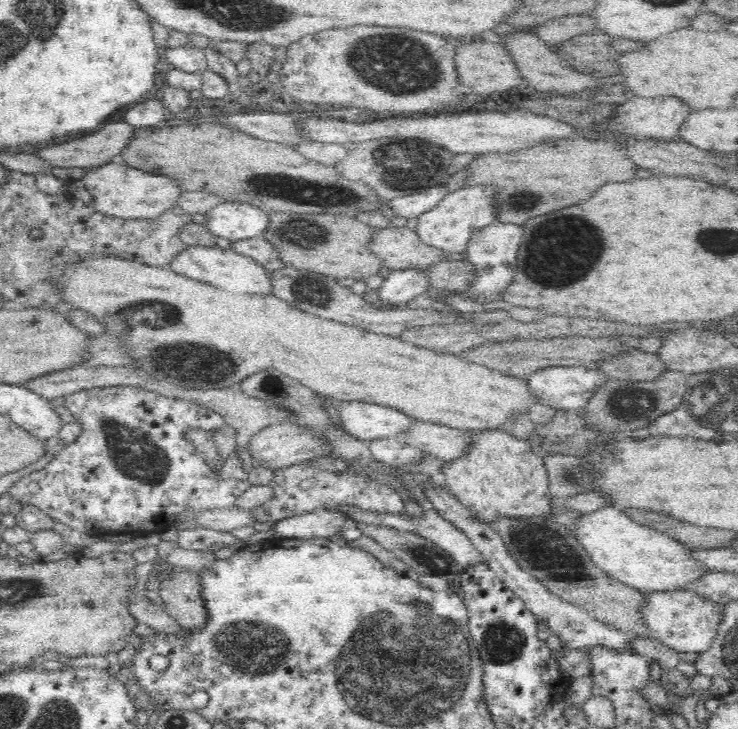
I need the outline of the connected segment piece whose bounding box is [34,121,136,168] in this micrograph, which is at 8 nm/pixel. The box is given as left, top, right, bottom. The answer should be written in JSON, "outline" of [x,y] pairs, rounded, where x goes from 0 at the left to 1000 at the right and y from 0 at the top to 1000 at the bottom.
{"outline":[[[169,166],[160,169],[149,167],[141,176],[133,177],[114,189],[91,193],[89,196],[79,196],[77,199],[68,198],[60,203],[49,203],[46,211],[61,217],[65,222],[81,230],[134,230],[138,226],[152,224],[152,217],[157,211],[165,211],[165,207],[184,188],[182,178],[184,178],[184,174]]]}

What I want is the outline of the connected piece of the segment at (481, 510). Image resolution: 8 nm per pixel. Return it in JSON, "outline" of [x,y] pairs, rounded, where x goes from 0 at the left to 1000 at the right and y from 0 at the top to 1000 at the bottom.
{"outline":[[[676,588],[653,591],[646,598],[646,608],[637,616],[636,624],[615,634],[603,635],[600,653],[596,660],[607,669],[607,675],[617,680],[629,698],[642,708],[646,715],[669,724],[672,728],[684,713],[713,713],[714,711],[740,709],[752,702],[751,680],[744,671],[744,656],[734,624],[722,617],[720,608],[713,604],[694,601],[687,593]]]}

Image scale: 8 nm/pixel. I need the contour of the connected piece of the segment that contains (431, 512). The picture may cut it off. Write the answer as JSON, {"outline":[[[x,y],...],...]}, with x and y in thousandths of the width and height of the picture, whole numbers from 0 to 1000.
{"outline":[[[580,693],[575,700],[572,708],[564,711],[564,708],[553,708],[550,702],[515,702],[515,701],[497,701],[488,697],[469,697],[469,701],[476,705],[478,713],[493,720],[504,722],[520,722],[522,724],[528,724],[537,727],[538,730],[547,730],[553,733],[561,733],[569,735],[591,749],[604,754],[621,774],[623,774],[630,781],[637,779],[637,776],[660,776],[664,781],[664,770],[659,770],[659,764],[653,761],[653,757],[648,754],[648,750],[642,749],[640,739],[629,731],[629,728],[621,726],[615,716],[607,711],[602,711],[599,702],[593,702],[584,693]]]}

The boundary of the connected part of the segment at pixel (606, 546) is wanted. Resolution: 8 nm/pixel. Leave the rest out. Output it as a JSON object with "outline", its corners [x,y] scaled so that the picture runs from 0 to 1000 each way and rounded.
{"outline":[[[835,697],[795,704],[791,706],[791,716],[786,716],[786,723],[783,741],[805,767],[805,775],[821,783],[827,791],[847,798],[878,818],[932,809],[935,804],[943,804],[946,797],[955,796],[970,785],[946,767],[944,754],[935,750],[935,746],[927,746],[927,742],[913,735],[902,735],[894,727],[867,722]]]}

